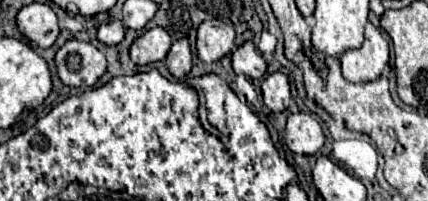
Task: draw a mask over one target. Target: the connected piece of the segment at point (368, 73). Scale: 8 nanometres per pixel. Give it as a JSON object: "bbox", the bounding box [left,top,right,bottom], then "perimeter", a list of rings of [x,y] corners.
{"bbox":[340,22,388,82],"perimeter":[[[370,22],[366,24],[366,40],[362,48],[344,52],[340,56],[342,76],[350,82],[372,82],[382,70],[388,66],[388,40],[384,34],[374,28]]]}

